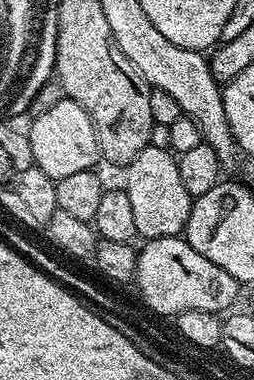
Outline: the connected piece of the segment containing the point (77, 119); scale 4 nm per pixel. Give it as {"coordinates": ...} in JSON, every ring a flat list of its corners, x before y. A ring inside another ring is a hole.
{"coordinates":[[64,97,53,109,32,118,30,123,31,131,28,130,26,136,32,147,32,161,34,166,41,169,41,173,49,173,51,179,92,170,96,166,95,162,100,162,95,126,89,113,85,113,77,101]]}

